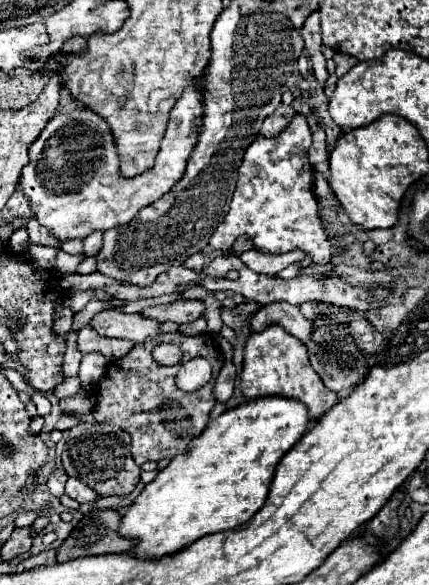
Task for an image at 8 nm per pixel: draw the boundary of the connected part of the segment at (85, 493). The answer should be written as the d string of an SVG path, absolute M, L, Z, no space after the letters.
M70 477L66 483L66 495L78 503L90 503L98 497L98 493L94 489L90 489L88 485L84 485L80 479Z

